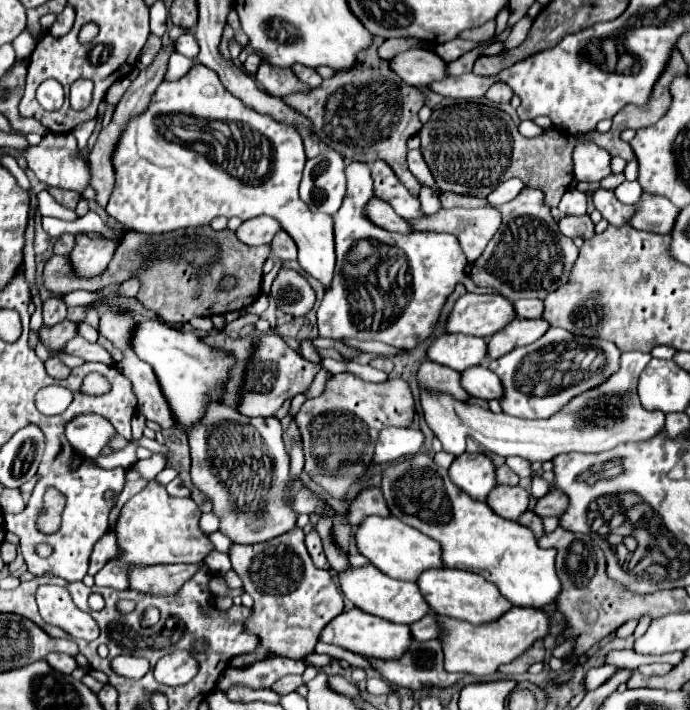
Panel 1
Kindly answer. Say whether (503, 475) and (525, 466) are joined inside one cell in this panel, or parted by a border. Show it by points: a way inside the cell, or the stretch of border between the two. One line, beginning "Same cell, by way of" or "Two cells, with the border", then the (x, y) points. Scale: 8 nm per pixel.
Two cells, with the border (505, 465), (507, 465), (507, 467), (511, 469), (511, 471), (513, 471), (513, 473), (515, 473), (515, 475), (518, 475), (520, 478)

